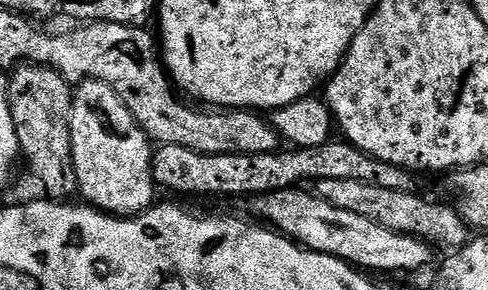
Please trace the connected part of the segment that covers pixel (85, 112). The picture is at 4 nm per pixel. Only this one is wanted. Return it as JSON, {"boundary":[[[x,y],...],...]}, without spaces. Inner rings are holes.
{"boundary":[[[80,82],[74,87],[71,95],[71,119],[69,120],[69,136],[71,137],[71,155],[73,168],[77,172],[79,185],[78,197],[86,205],[117,218],[135,218],[156,205],[157,187],[151,175],[151,155],[153,143],[147,134],[133,120],[129,108],[104,82]]]}

